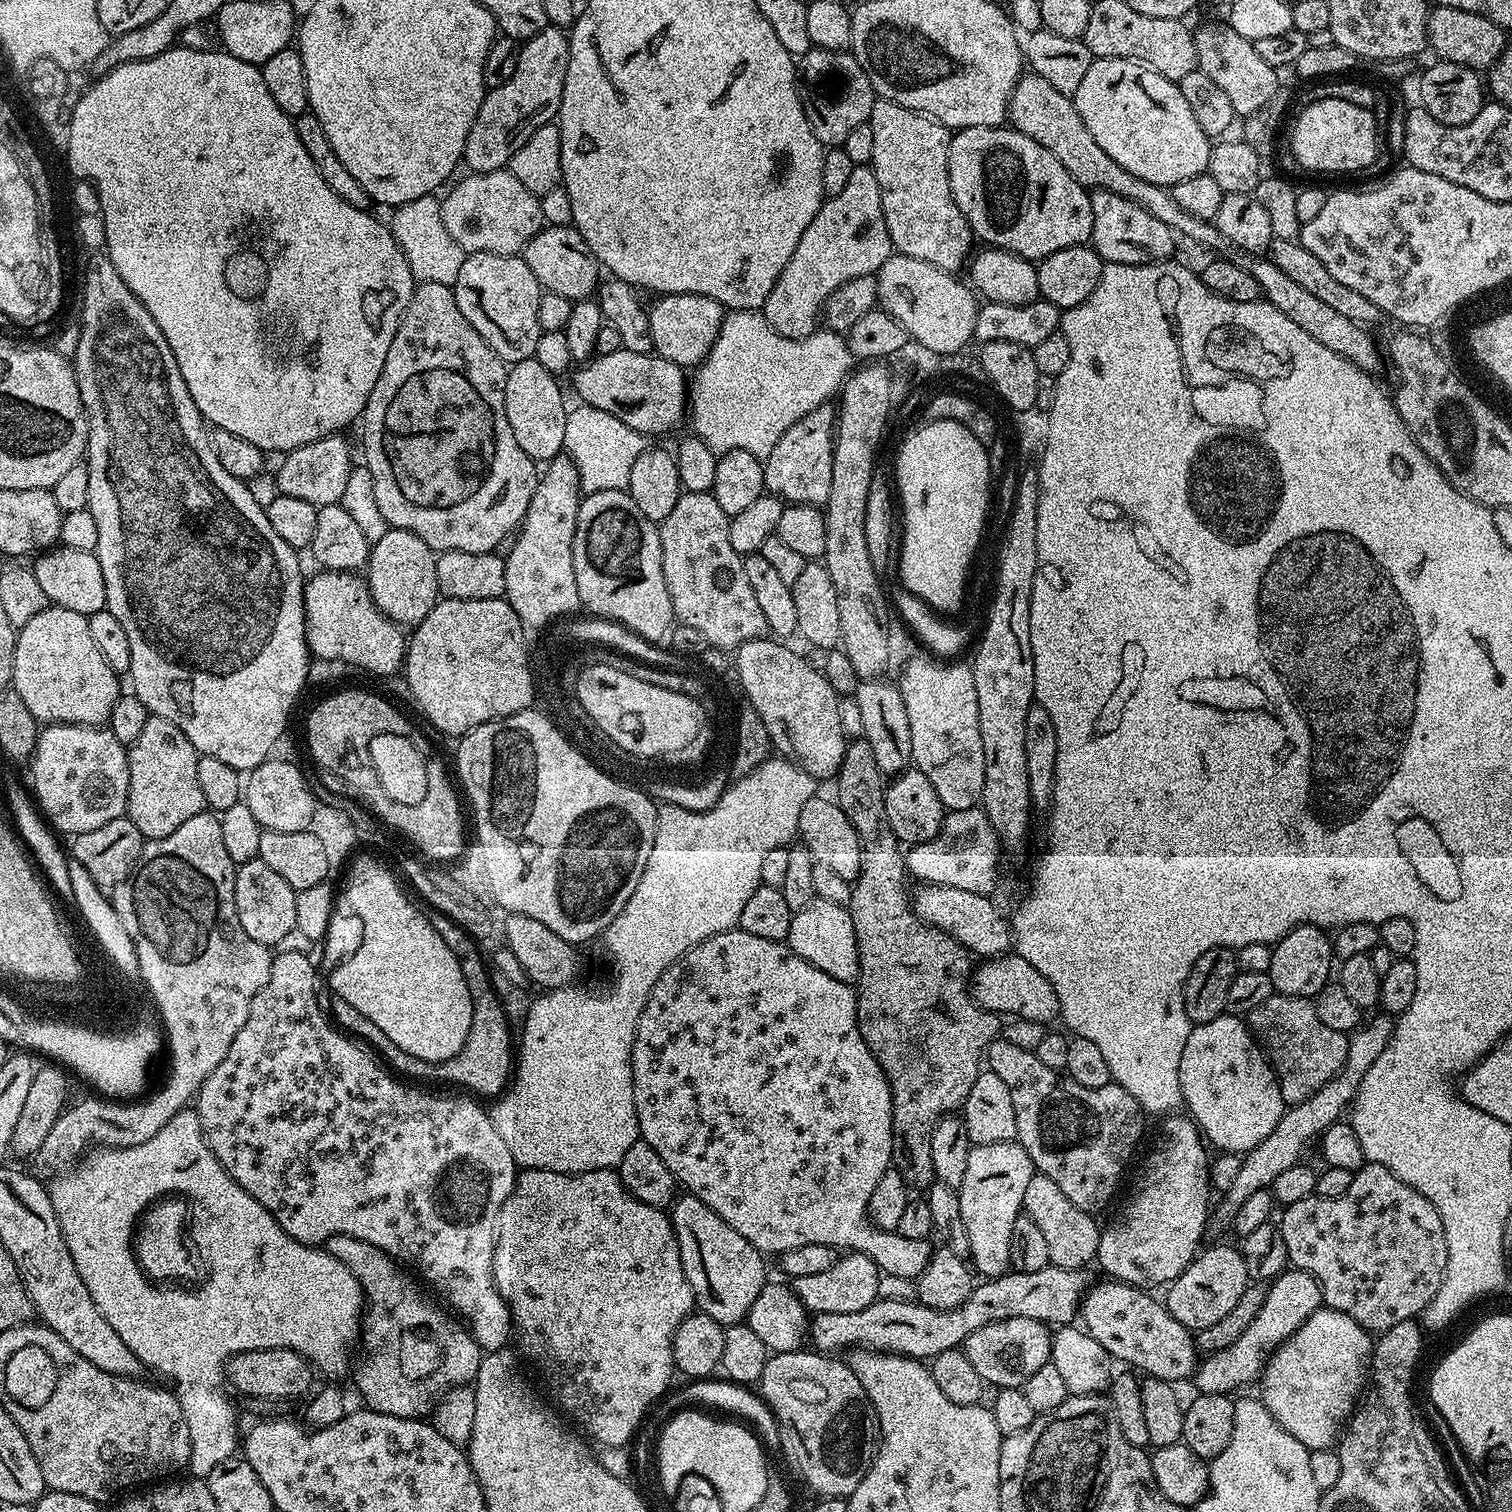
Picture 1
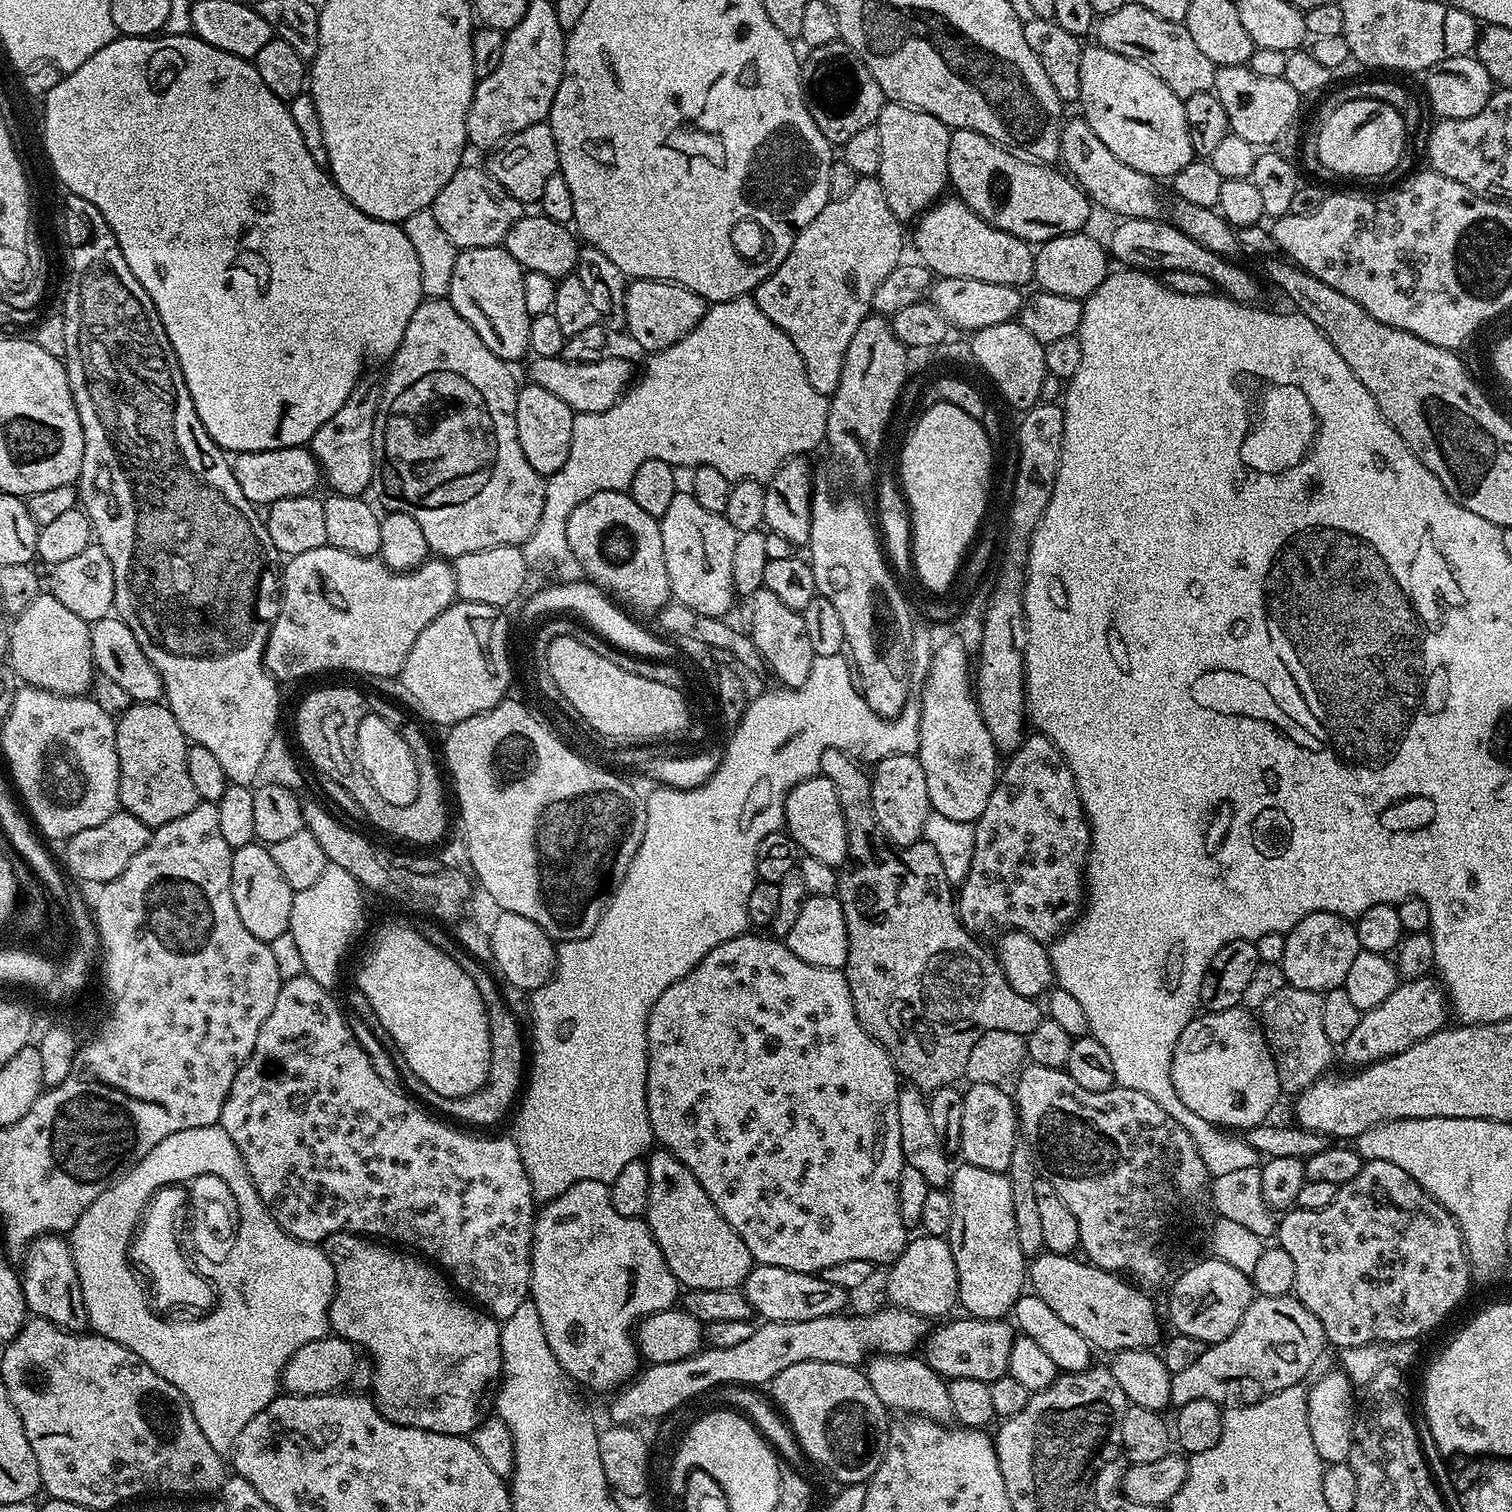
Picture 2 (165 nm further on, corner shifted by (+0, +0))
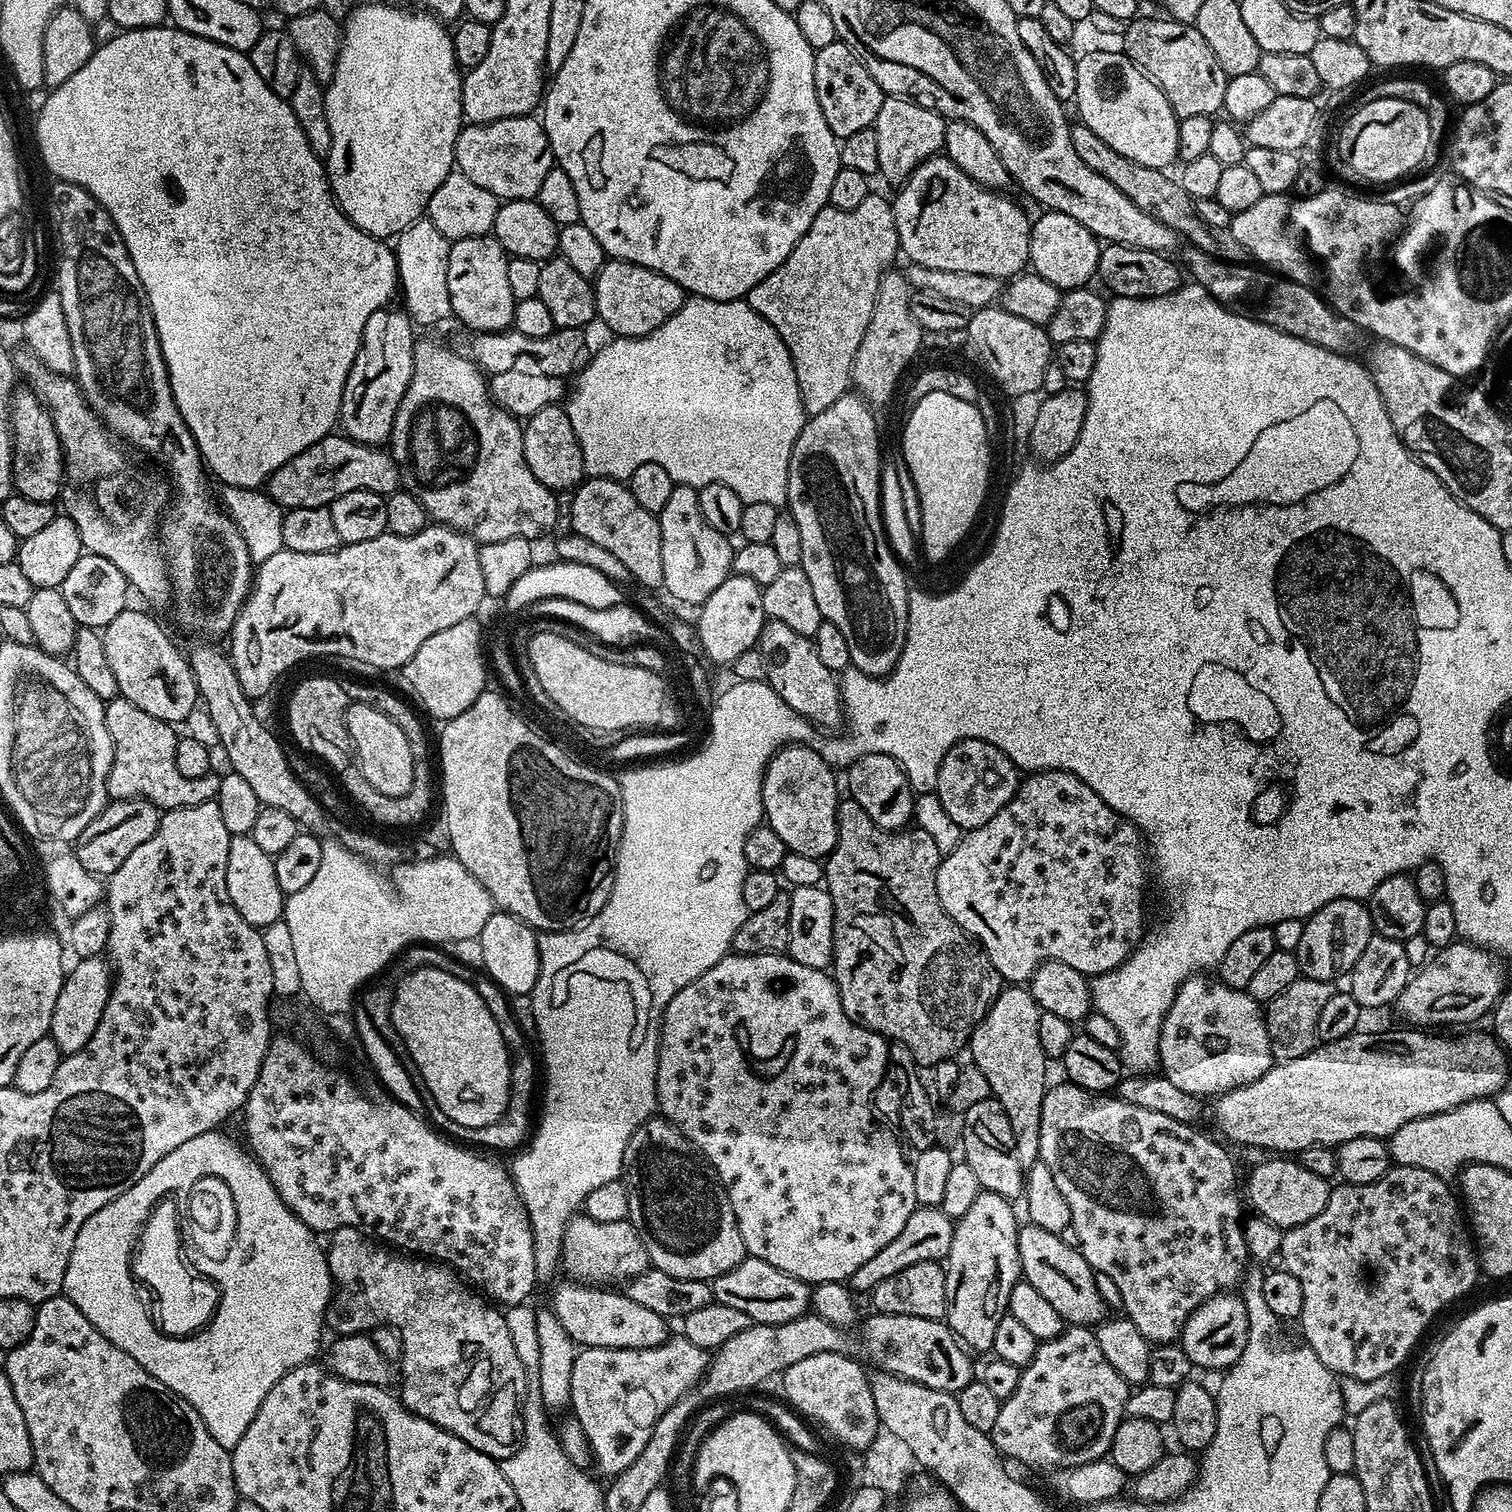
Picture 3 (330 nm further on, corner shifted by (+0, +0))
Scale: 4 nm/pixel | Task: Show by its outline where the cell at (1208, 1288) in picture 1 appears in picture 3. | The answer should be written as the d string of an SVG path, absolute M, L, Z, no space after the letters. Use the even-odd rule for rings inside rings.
M1231 1291L1217 1292L1206 1302L1199 1304L1184 1323L1184 1329L1180 1331L1178 1343L1197 1369L1231 1369L1232 1365L1238 1362L1238 1358L1242 1358L1242 1350L1246 1350L1248 1341L1246 1306L1239 1295L1232 1295L1236 1294Z

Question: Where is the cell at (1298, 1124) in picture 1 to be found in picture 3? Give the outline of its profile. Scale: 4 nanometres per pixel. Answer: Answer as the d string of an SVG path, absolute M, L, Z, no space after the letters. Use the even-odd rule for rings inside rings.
M1453 942L1448 945L1446 948L1439 949L1437 958L1433 964L1428 964L1424 969L1417 971L1415 974L1408 977L1408 985L1402 990L1402 994L1394 1002L1394 1008L1397 1008L1400 1011L1400 1016L1405 1025L1408 1026L1419 1026L1424 1030L1436 1030L1439 1024L1468 1024L1464 1026L1472 1026L1475 1020L1480 1020L1489 1015L1495 1009L1497 1000L1500 999L1502 993L1505 991L1506 985L1504 985L1504 967L1506 967L1505 961L1501 957L1491 953L1486 948L1477 948L1475 944L1470 944L1467 942Z

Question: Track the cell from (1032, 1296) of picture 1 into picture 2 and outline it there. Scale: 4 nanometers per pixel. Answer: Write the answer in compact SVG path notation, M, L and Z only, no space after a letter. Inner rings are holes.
M883 1306L877 1312L868 1312L865 1316L848 1316L837 1314L810 1318L806 1322L778 1322L770 1320L753 1327L750 1338L738 1346L728 1346L726 1350L705 1347L695 1352L690 1358L682 1358L682 1362L666 1362L665 1364L648 1364L631 1382L624 1385L611 1397L613 1425L636 1426L639 1420L659 1421L676 1408L685 1407L695 1396L708 1392L711 1388L721 1386L760 1386L767 1385L775 1376L782 1374L786 1366L798 1366L798 1362L834 1362L860 1366L873 1354L886 1356L907 1356L915 1353L923 1345L929 1331L927 1319L913 1312L907 1312L895 1306Z

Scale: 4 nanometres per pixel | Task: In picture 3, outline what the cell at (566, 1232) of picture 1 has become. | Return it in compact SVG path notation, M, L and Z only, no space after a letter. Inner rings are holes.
M583 1214L569 1220L560 1258L563 1271L568 1271L573 1281L589 1286L612 1286L615 1280L627 1282L650 1266L646 1246L631 1220L594 1222L594 1218Z

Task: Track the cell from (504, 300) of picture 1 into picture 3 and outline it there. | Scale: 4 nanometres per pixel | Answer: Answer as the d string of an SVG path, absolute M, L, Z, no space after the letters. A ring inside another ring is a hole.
M495 236L462 238L450 243L450 266L446 270L446 283L450 285L452 315L461 320L473 333L502 332L512 328L516 309L514 294L510 294L510 281L506 270L510 257Z

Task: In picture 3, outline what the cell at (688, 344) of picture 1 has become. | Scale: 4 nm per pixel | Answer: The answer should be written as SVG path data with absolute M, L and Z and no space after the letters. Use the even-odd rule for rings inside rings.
M605 259L602 270L594 277L594 287L599 323L604 323L617 337L645 336L658 330L686 299L684 285L631 260Z

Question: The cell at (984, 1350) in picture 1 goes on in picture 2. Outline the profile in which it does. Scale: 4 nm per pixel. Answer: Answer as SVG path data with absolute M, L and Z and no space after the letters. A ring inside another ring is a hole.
M1004 1318L998 1320L963 1319L949 1319L944 1322L949 1322L949 1324L944 1324L941 1328L933 1327L922 1345L922 1359L939 1376L948 1380L978 1378L978 1382L991 1384L993 1380L1007 1376L1010 1346L1014 1339L1013 1325Z

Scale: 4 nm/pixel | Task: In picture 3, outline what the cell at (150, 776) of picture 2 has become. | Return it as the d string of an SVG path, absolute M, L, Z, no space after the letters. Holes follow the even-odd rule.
M125 696L105 703L104 717L112 735L112 765L108 775L108 795L112 800L149 800L155 808L185 808L215 800L220 776L209 774L202 778L182 778L174 763L178 732L173 725L138 710Z

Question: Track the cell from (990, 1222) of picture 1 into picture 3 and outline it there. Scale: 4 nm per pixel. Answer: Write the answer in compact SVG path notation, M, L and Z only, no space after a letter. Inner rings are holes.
M982 1190L971 1204L970 1210L966 1210L966 1214L955 1221L954 1238L950 1242L944 1270L948 1299L946 1323L948 1329L960 1339L960 1343L973 1353L992 1352L994 1330L998 1330L998 1322L1002 1322L1008 1311L1010 1290L1014 1290L1016 1283L1022 1279L1018 1258L1018 1223L1016 1224L1016 1212L1012 1208L1015 1208L1013 1201Z

